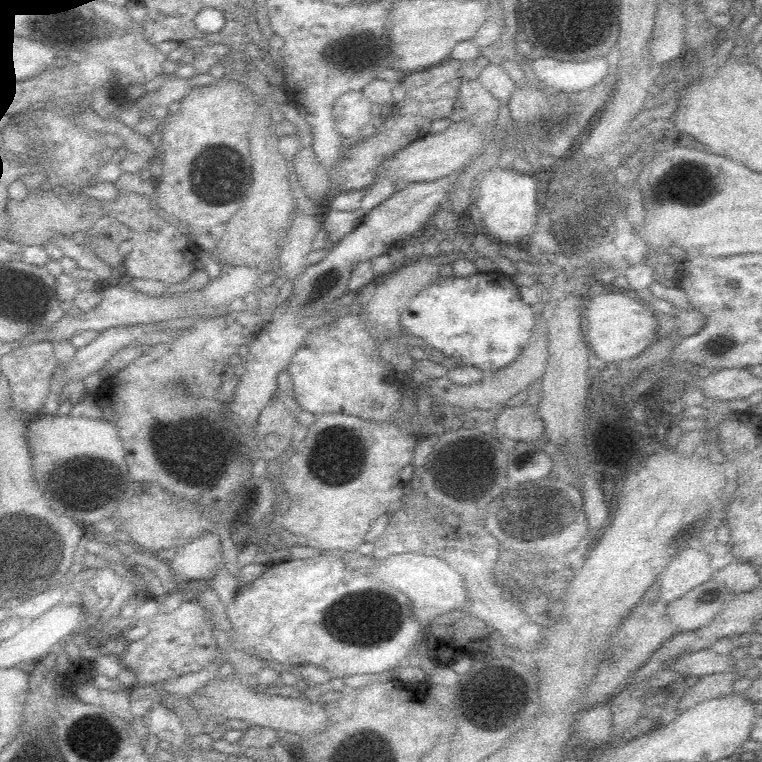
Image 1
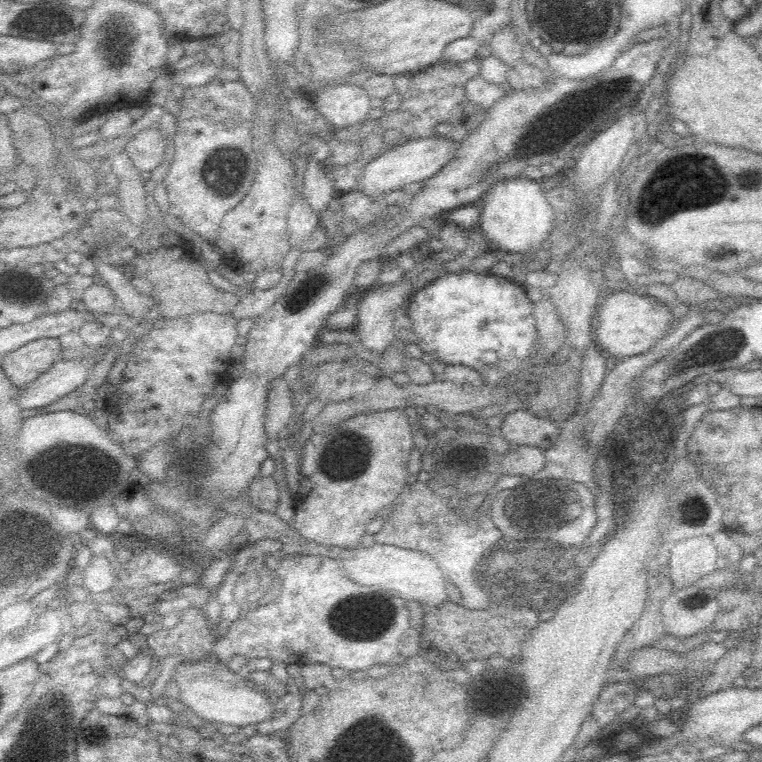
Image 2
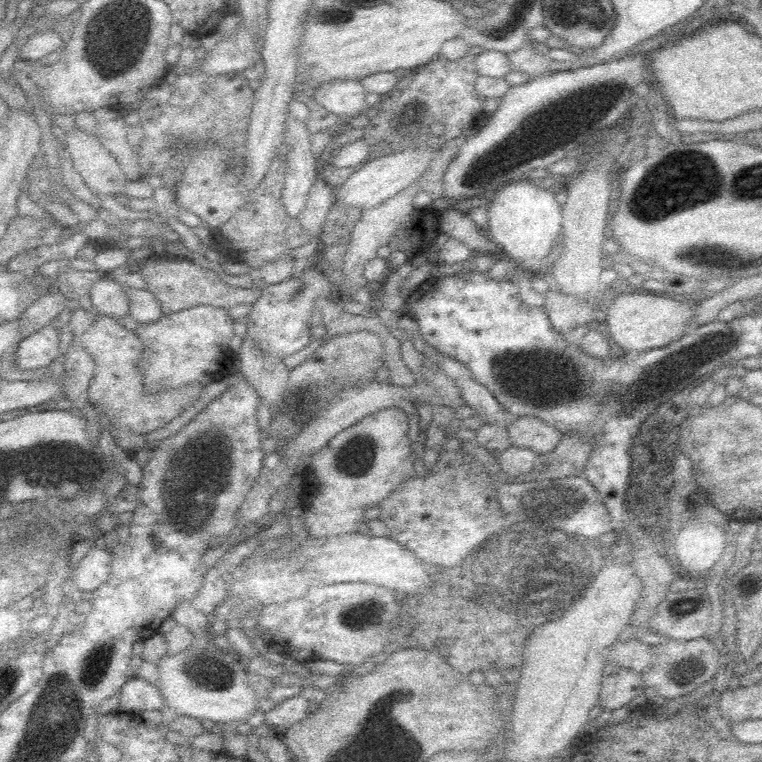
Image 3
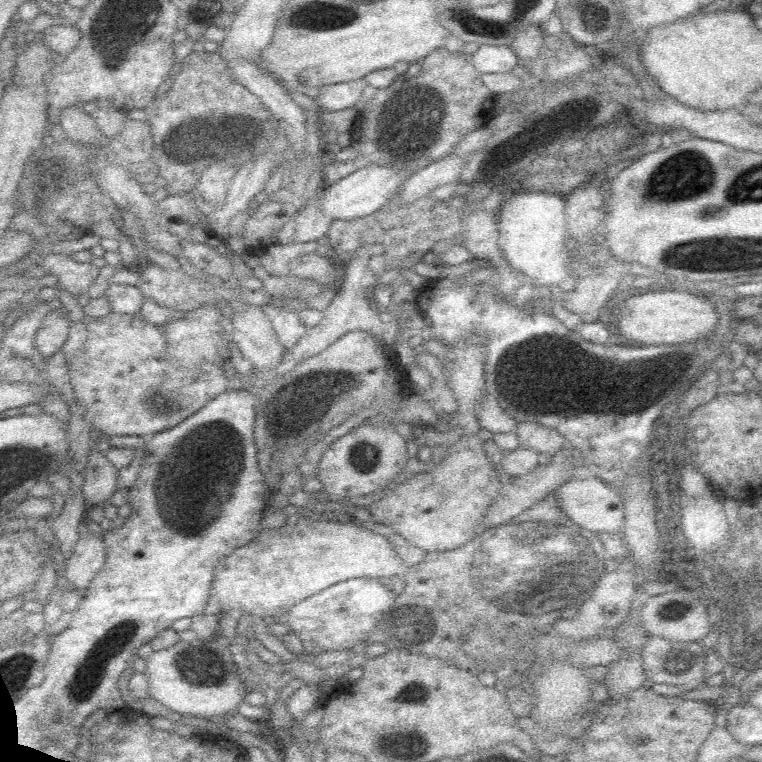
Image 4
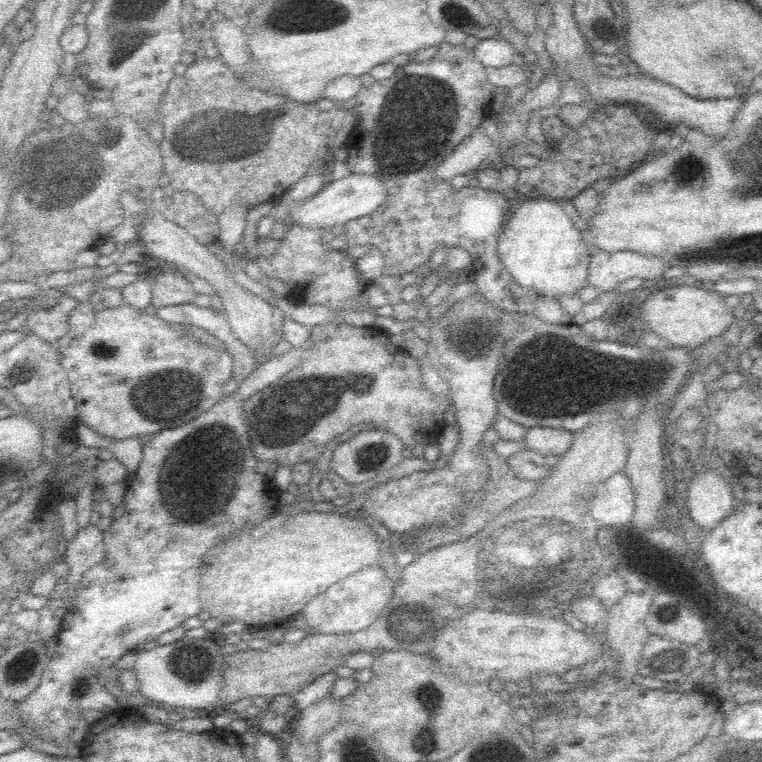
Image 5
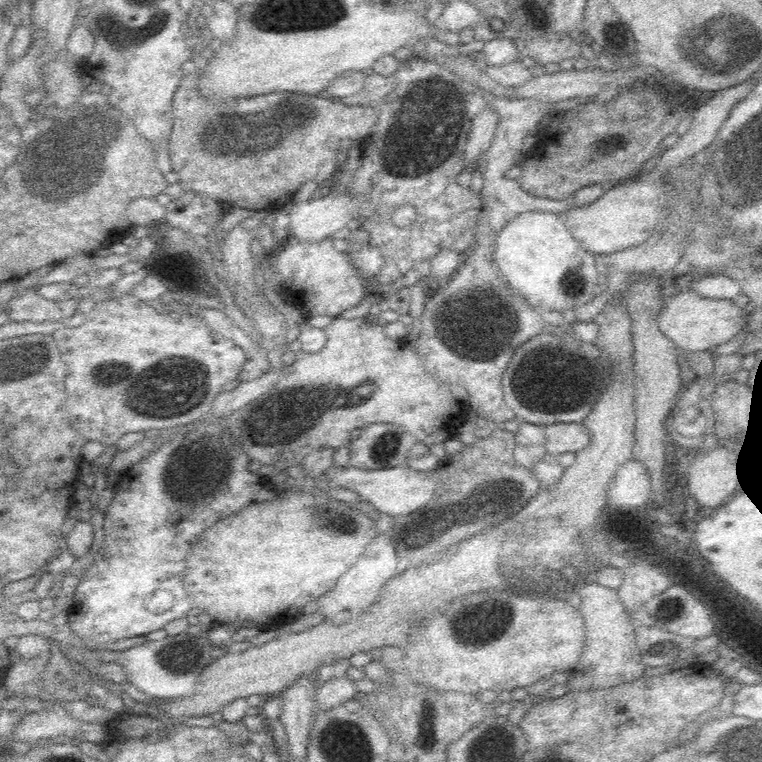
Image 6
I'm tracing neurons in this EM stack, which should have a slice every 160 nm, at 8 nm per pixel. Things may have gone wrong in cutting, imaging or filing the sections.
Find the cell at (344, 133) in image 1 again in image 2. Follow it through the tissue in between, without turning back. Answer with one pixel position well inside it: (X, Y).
(346, 106)

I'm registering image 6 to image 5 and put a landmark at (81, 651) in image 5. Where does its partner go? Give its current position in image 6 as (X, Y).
(86, 648)

